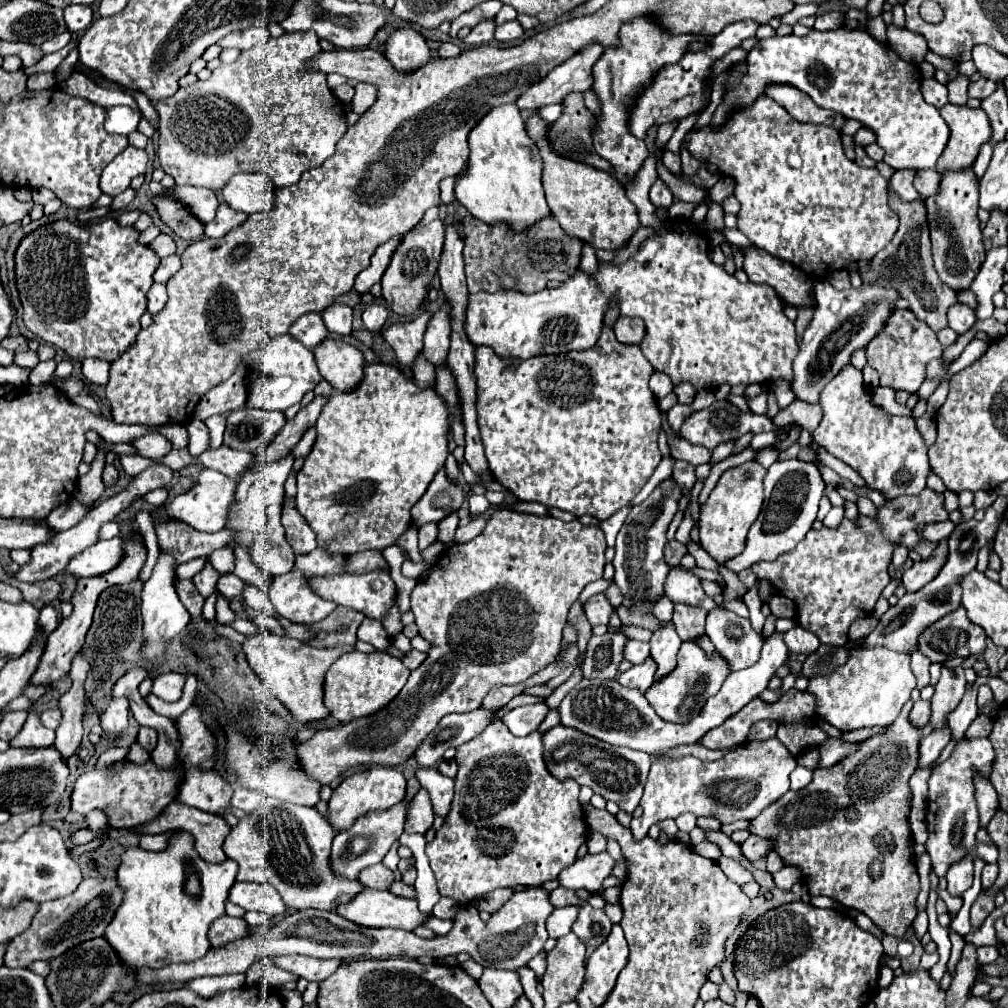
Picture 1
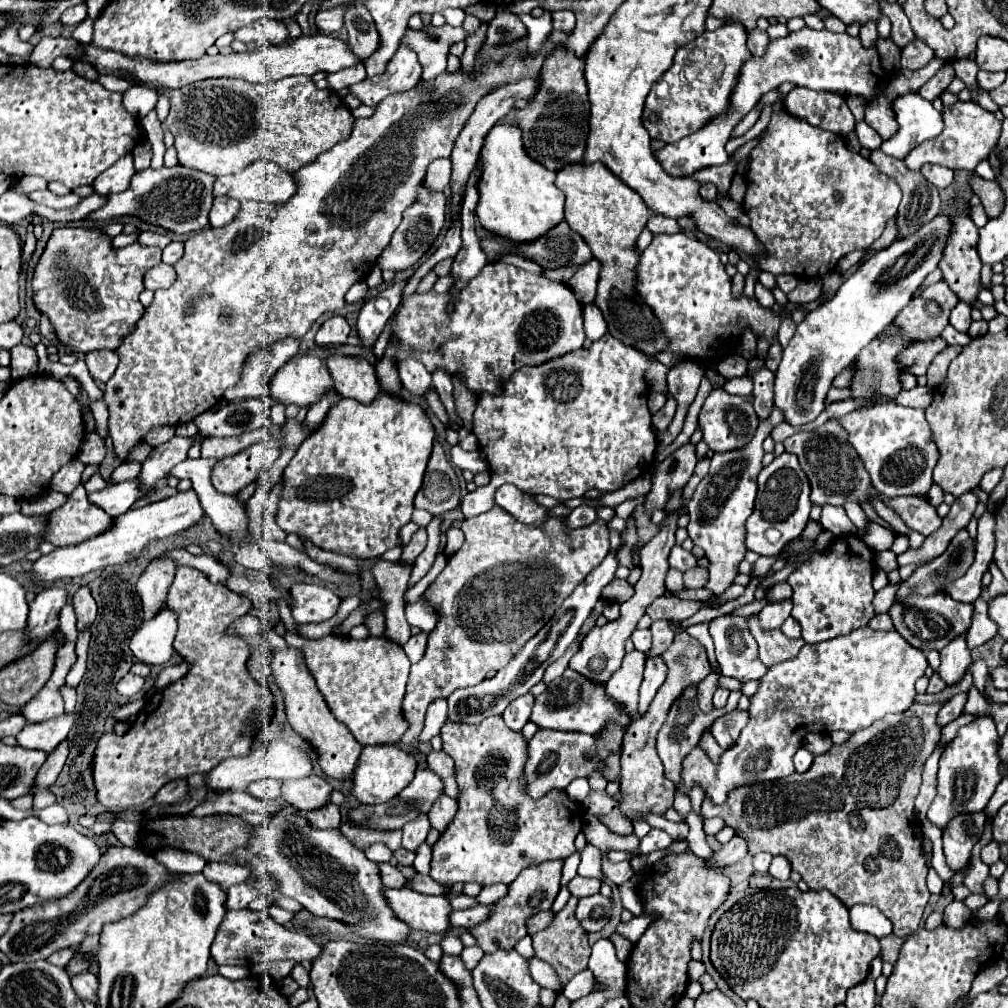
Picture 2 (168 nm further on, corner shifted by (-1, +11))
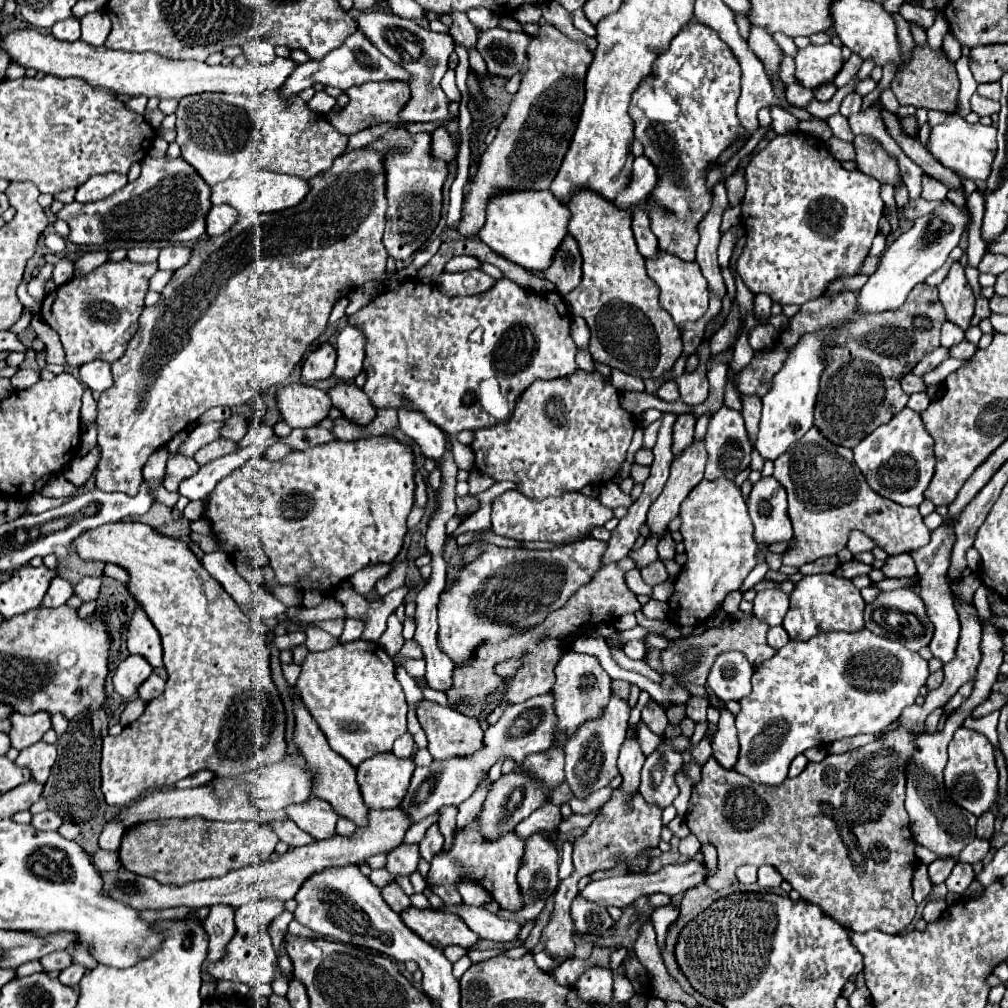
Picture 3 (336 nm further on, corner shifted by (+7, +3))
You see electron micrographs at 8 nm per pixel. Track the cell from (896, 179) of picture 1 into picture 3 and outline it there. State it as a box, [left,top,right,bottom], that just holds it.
[926,113,996,179]

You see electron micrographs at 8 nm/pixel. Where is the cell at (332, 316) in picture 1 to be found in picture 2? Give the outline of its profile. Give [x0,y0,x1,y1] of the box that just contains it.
[316,315,350,349]

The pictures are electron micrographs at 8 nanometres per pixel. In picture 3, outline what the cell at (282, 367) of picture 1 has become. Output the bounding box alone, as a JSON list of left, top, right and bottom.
[276,381,332,427]

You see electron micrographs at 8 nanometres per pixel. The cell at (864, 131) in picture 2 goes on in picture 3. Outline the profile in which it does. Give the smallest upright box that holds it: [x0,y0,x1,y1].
[826,113,856,143]

